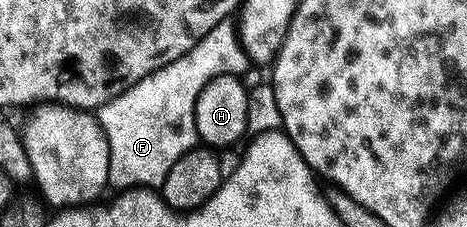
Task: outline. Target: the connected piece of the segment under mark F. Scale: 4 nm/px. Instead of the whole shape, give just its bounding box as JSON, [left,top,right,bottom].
[98,19,250,191]

